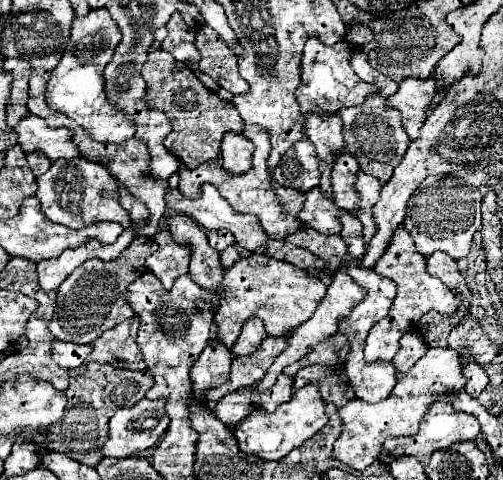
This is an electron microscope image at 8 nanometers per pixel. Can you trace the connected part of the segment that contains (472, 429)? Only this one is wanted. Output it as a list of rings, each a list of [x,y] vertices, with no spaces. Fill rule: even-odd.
[[[442,394],[442,398],[438,398],[438,402],[434,402],[434,406],[430,406],[430,410],[424,414],[424,418],[420,422],[420,432],[416,436],[386,440],[384,448],[380,452],[380,462],[390,464],[390,462],[394,462],[400,456],[414,456],[418,462],[428,464],[432,452],[448,448],[450,444],[456,444],[456,442],[474,440],[476,434],[480,432],[478,420],[474,416],[470,416],[470,414],[454,410],[454,406],[450,406],[450,398],[454,398],[454,394]]]

